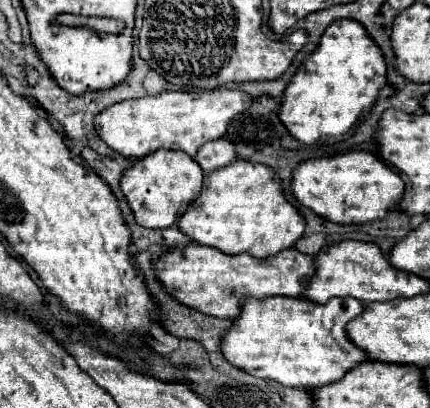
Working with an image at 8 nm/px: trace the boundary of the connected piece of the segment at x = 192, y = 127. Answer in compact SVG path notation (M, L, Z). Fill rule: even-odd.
M212 89L202 91L196 97L184 91L162 91L152 97L124 99L114 103L96 115L94 127L100 139L114 151L124 157L146 157L156 149L174 149L184 151L190 157L196 155L196 149L208 141L224 137L224 129L232 117L244 113L252 105L252 97L238 89Z

